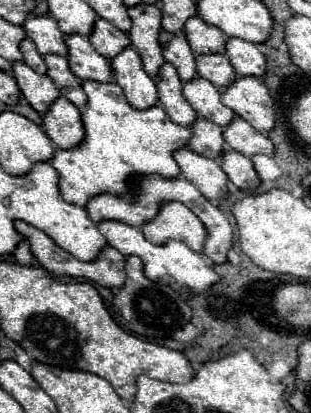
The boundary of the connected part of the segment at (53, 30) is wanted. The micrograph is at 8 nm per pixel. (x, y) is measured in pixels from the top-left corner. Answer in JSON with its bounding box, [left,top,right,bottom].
[23,16,67,56]

